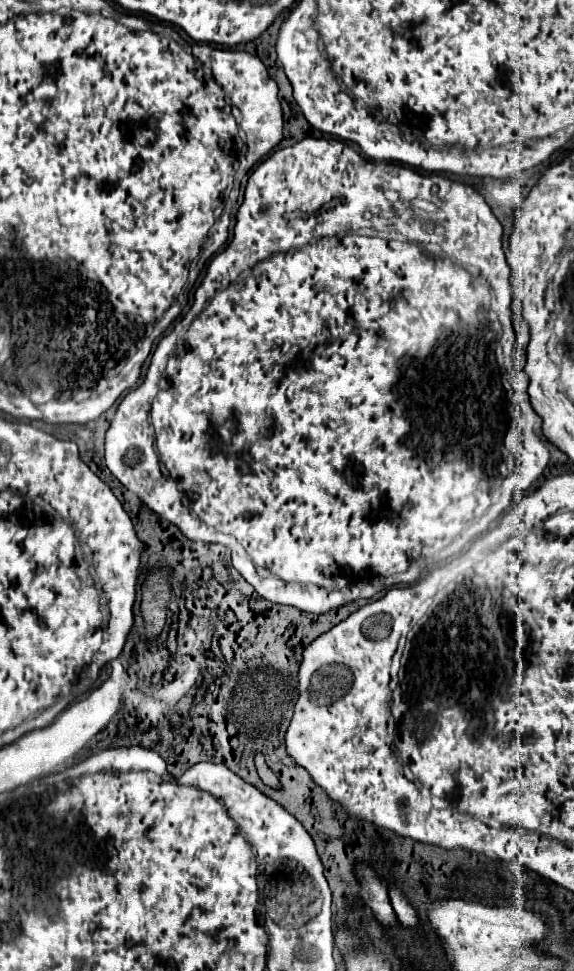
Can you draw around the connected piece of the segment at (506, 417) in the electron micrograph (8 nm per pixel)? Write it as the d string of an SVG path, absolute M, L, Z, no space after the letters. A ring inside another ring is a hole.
M306 137L300 143L274 151L252 171L244 191L244 201L236 213L234 235L226 249L212 257L206 275L196 289L190 311L180 323L176 323L172 333L162 337L158 343L144 381L120 401L110 429L106 431L106 467L154 513L176 525L184 537L228 547L236 571L272 603L292 605L308 613L326 613L356 599L370 599L392 585L414 583L418 575L398 575L410 571L412 565L418 569L430 567L428 563L432 555L434 563L438 563L440 559L460 553L470 539L486 531L500 515L498 507L492 507L490 499L504 477L500 473L500 465L504 461L504 435L510 425L510 387L508 383L504 387L506 367L498 343L500 323L490 307L490 293L486 293L486 285L482 285L478 277L470 277L470 269L462 267L480 269L486 283L494 281L494 275L510 275L510 267L502 251L502 237L498 237L498 219L486 205L484 197L470 185L444 175L420 175L398 163L366 159L338 139L328 141ZM404 193L414 195L404 199ZM340 231L359 231L361 235L338 235ZM162 373L164 383L158 389Z

